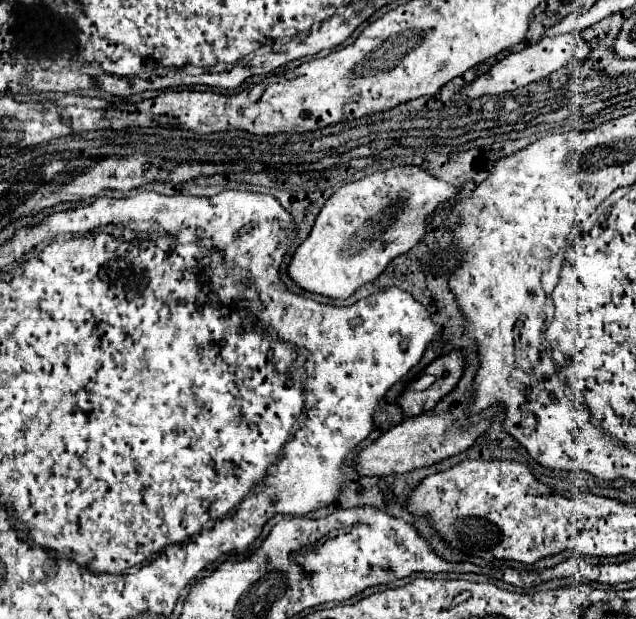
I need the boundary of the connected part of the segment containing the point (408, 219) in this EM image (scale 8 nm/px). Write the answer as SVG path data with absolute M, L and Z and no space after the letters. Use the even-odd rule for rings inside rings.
M395 166L385 172L375 172L363 180L345 184L321 208L309 236L293 252L287 272L291 280L307 292L345 300L359 286L375 280L393 258L409 252L425 236L427 214L433 214L433 210L441 204L441 200L449 200L455 194L457 194L455 186L429 176L423 168L417 166ZM359 232L361 232L361 240L359 244L355 244L353 240Z

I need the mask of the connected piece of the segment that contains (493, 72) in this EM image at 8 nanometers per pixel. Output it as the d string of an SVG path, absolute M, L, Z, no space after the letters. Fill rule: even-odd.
M561 34L561 36L553 36L553 38L543 38L541 42L529 44L521 52L511 52L509 56L499 60L487 74L465 84L465 88L461 88L461 94L469 100L475 100L475 98L481 98L481 96L505 94L505 92L511 92L515 88L527 86L531 82L543 80L551 72L565 66L571 58L575 58L579 64L583 64L589 58L589 46L585 44L585 40L581 40L579 34Z

